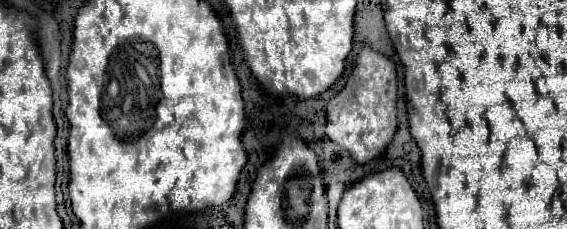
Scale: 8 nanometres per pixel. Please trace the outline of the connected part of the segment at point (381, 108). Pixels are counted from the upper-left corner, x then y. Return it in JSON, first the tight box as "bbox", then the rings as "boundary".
{"bbox":[325,48,397,164],"boundary":[[[363,48],[355,60],[351,80],[327,104],[325,134],[343,146],[357,164],[365,164],[379,156],[397,132],[397,82],[395,64],[381,52]]]}

